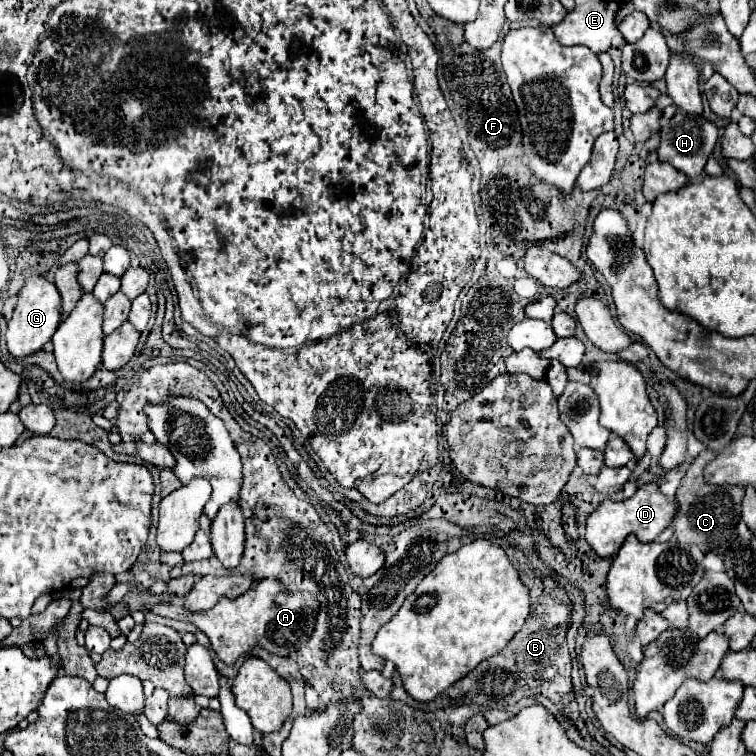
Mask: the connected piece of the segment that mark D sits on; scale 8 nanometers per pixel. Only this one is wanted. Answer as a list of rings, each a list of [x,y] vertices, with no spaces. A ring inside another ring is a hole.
[[[645,484],[629,500],[601,502],[597,510],[591,512],[587,518],[585,540],[593,548],[593,552],[597,552],[597,556],[613,558],[629,534],[635,534],[637,540],[641,540],[643,544],[649,544],[671,524],[673,516],[675,516],[675,504],[665,500],[657,484]]]

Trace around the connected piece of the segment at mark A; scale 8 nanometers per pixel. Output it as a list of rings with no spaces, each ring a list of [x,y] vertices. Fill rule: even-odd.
[[[265,578],[255,582],[243,596],[235,600],[223,598],[215,608],[205,612],[187,612],[183,608],[171,608],[171,604],[151,604],[151,612],[159,616],[171,616],[181,622],[195,624],[211,640],[211,648],[221,658],[223,664],[233,666],[241,654],[251,652],[253,648],[265,648],[271,654],[287,656],[295,652],[309,640],[315,626],[315,612],[319,610],[317,600],[309,592],[287,592],[281,582]]]

